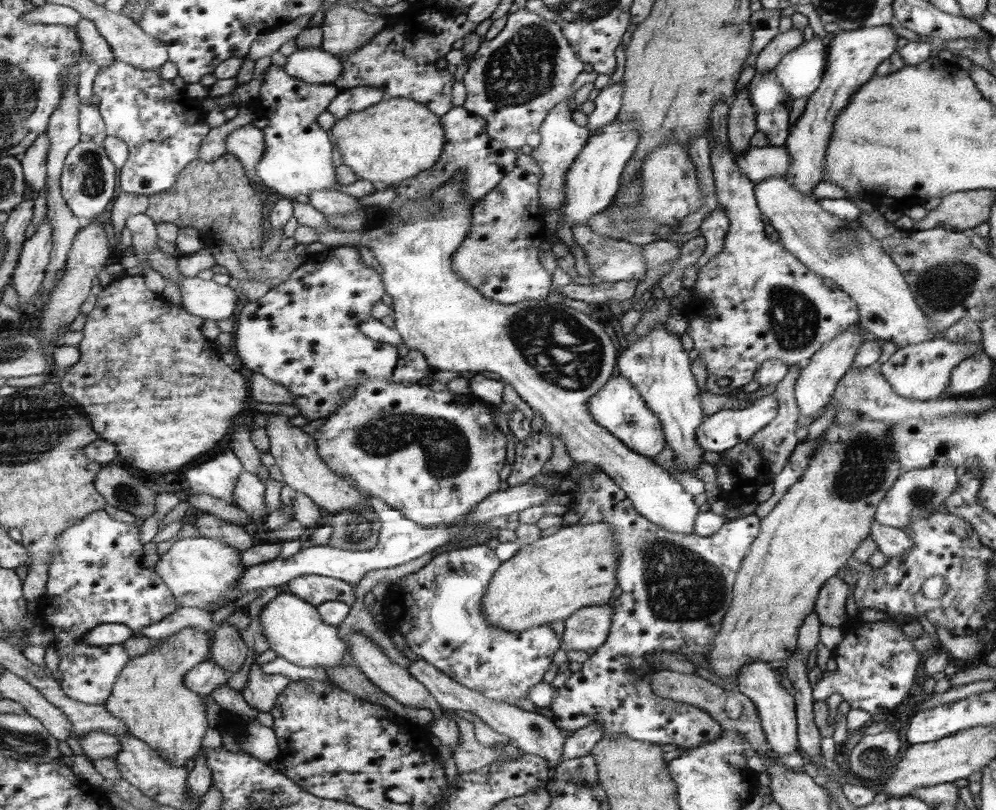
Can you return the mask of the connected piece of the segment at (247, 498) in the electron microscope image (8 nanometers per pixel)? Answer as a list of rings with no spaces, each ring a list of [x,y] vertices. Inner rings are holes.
[[[242,471],[234,487],[233,502],[249,514],[249,520],[264,520],[269,514],[265,482],[258,475]]]

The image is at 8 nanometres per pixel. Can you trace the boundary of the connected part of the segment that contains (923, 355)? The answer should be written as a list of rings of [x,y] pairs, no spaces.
[[[942,336],[917,345],[898,347],[896,353],[880,366],[880,372],[900,396],[921,401],[940,399],[948,395],[952,370],[977,352],[979,346],[974,343],[967,340],[951,341]]]

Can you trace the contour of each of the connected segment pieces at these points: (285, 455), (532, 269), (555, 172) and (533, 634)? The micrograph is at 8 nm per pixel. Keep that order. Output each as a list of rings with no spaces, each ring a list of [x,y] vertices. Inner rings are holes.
[[[269,414],[265,429],[269,436],[269,453],[281,470],[284,483],[297,493],[309,496],[330,517],[338,511],[349,511],[358,505],[369,507],[360,490],[354,490],[344,478],[337,475],[320,456],[315,438],[300,427],[290,424],[288,416]]]
[[[514,168],[481,201],[473,206],[473,224],[461,248],[453,254],[453,270],[488,298],[505,305],[522,301],[544,300],[552,278],[542,268],[538,254],[538,176]]]
[[[569,101],[556,104],[548,116],[544,118],[542,126],[538,133],[542,140],[538,148],[534,149],[530,156],[538,162],[540,170],[542,170],[542,180],[540,180],[540,202],[542,208],[560,210],[566,203],[566,193],[564,183],[566,183],[566,173],[582,148],[586,146],[589,139],[589,130],[587,127],[581,127],[572,118],[572,110]]]
[[[487,543],[452,549],[433,557],[417,573],[386,584],[387,595],[381,603],[390,613],[388,627],[404,637],[418,658],[492,702],[514,705],[543,682],[560,638],[550,625],[518,633],[490,626],[483,601],[501,563]]]

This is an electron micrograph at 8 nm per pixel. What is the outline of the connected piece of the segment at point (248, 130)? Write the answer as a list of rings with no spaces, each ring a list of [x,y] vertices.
[[[253,123],[247,124],[242,128],[235,128],[226,137],[226,152],[237,156],[245,166],[246,175],[250,179],[258,182],[256,176],[256,165],[260,163],[260,158],[264,155],[264,136],[263,130]]]

